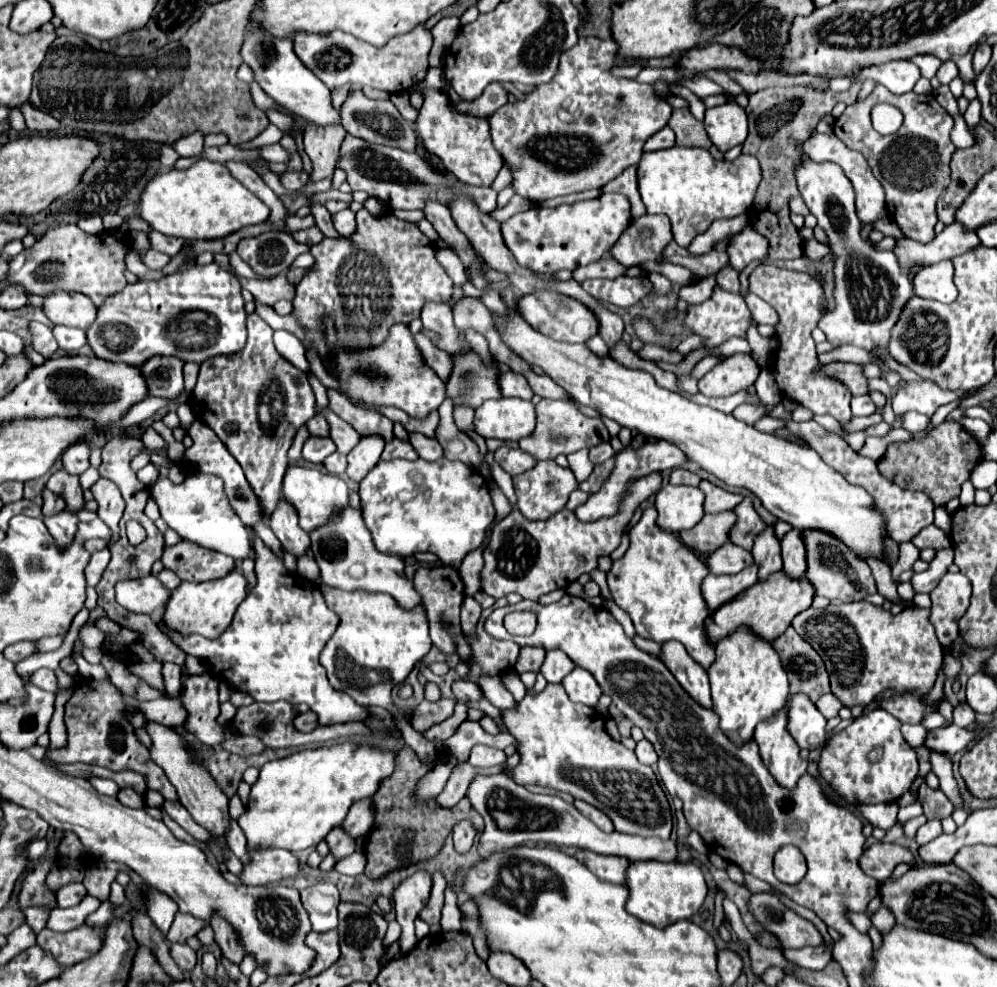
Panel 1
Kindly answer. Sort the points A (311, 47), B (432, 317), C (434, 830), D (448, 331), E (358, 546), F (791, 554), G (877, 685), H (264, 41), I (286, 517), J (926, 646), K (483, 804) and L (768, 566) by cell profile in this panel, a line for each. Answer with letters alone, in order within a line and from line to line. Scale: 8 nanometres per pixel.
A
B D
C
E
F
G J
H
I
K
L

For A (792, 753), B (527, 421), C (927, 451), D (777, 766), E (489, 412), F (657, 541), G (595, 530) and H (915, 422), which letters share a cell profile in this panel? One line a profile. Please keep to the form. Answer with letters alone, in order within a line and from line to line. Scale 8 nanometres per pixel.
A D
B E
C
F
G
H

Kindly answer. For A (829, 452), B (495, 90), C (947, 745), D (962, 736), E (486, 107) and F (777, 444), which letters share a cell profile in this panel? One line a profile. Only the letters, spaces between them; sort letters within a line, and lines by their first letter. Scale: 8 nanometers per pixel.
A
B E
C D
F

